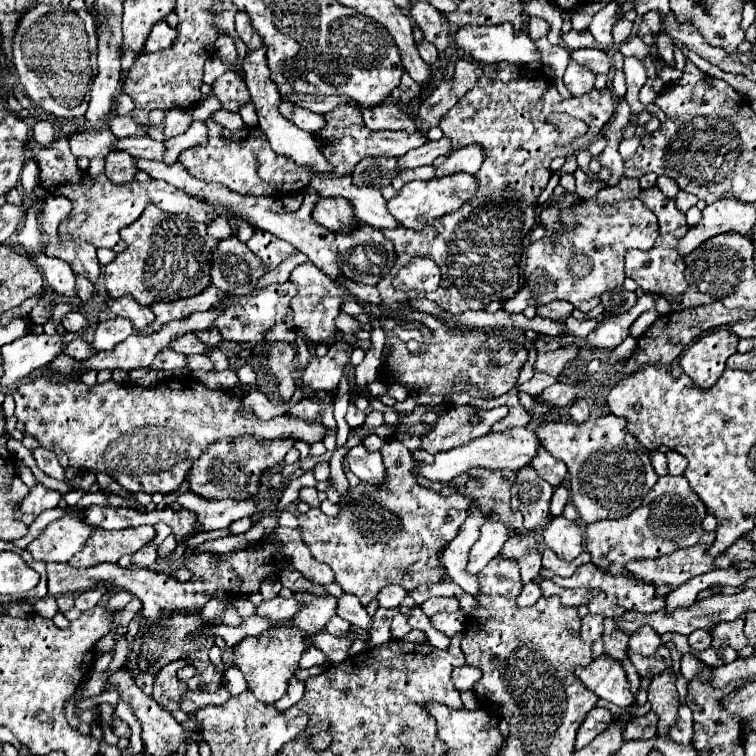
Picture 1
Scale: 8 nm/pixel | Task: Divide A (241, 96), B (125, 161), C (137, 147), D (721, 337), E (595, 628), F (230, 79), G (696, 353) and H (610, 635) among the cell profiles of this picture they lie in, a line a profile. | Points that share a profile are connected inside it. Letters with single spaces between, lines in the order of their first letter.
A F
B
C
D G
E
H

